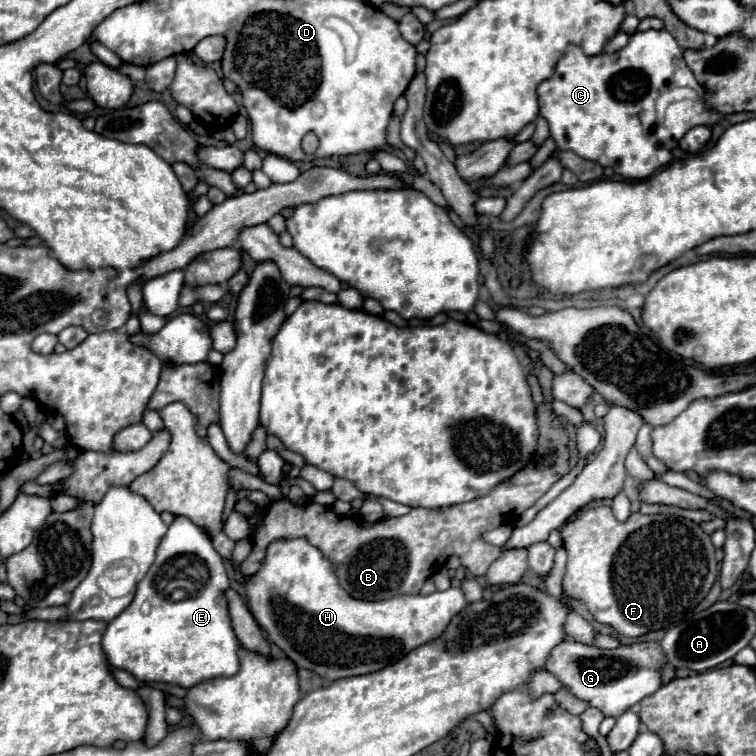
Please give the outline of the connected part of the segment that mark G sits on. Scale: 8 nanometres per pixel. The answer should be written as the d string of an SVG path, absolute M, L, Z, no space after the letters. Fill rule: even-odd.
M562 640L550 652L546 660L546 670L554 674L572 696L588 702L588 706L592 708L598 708L604 716L616 718L662 686L656 672L656 666L660 662L666 662L666 658L654 642L622 646L616 650L602 650L592 644Z

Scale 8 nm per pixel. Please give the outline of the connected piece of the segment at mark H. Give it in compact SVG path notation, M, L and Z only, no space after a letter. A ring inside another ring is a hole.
M304 538L272 542L260 572L254 574L252 582L244 582L244 586L248 592L250 612L268 632L270 640L280 646L280 650L290 660L294 660L298 668L306 668L326 682L378 672L380 668L402 660L412 648L428 644L428 640L436 640L436 636L440 636L440 632L444 632L444 628L450 624L452 616L460 614L468 606L462 588L448 588L428 596L394 596L390 600L378 602L356 600L338 584L332 566L322 556L322 552L310 546Z

